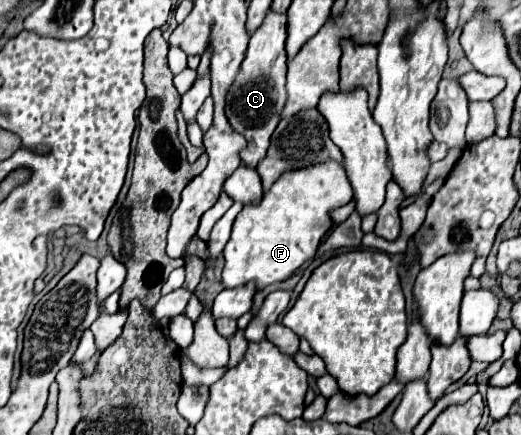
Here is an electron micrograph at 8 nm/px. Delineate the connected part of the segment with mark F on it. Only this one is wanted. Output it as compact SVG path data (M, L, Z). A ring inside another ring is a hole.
M328 160L282 174L258 204L248 204L238 214L232 236L224 248L224 286L236 288L254 280L258 290L262 290L270 284L288 280L304 262L314 258L322 236L332 226L330 210L350 200L352 186L340 162Z

